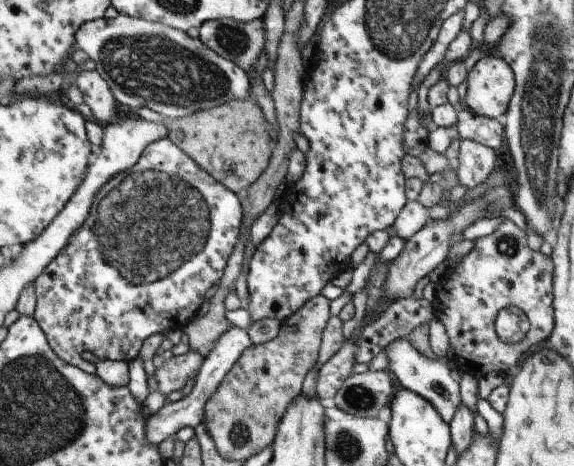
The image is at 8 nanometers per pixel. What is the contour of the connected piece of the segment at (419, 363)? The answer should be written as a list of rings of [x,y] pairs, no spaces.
[[[406,338],[392,341],[383,351],[389,361],[386,369],[393,373],[399,384],[407,391],[417,393],[419,397],[429,401],[431,407],[435,407],[437,415],[448,424],[460,402],[458,380],[453,377],[453,372],[447,369],[445,363],[448,358],[427,359],[415,351]]]

